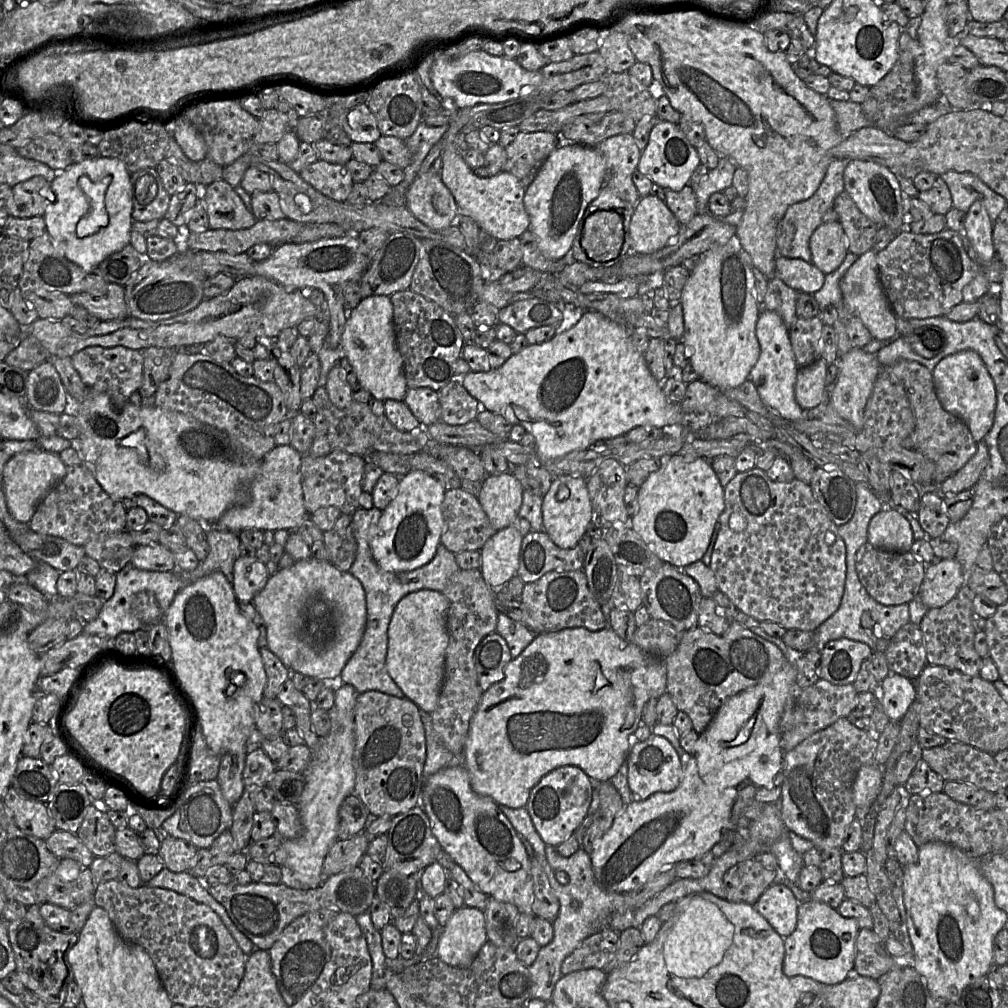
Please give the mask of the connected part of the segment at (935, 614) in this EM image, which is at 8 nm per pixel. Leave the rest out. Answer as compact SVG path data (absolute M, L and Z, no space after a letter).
M962 586L949 603L927 610L919 626L923 633L929 665L944 666L972 677L980 676L983 658L975 650L974 641L976 633L982 630L983 619L980 619L974 611L975 596L970 587Z

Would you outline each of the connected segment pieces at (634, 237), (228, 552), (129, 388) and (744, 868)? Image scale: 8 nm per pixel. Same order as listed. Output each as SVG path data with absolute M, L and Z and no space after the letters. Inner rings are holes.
M648 195L634 206L629 226L632 254L652 254L669 245L681 225L664 200Z
M208 528L207 542L209 554L195 570L183 573L176 569L176 572L181 574L185 583L195 582L213 572L222 572L232 582L234 563L241 557L241 540L238 533Z
M92 346L75 353L71 360L82 382L90 390L108 394L118 409L122 409L130 401L129 398L139 390L143 381L143 357L139 350L123 346L111 348Z
M753 859L741 861L724 874L724 899L753 905L774 884L776 875L776 870L765 868Z

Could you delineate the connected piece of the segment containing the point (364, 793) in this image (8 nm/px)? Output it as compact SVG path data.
M377 691L359 693L354 711L352 761L356 777L352 795L366 805L371 816L394 817L418 806L424 783L425 760L426 738L419 707L409 699L397 698Z

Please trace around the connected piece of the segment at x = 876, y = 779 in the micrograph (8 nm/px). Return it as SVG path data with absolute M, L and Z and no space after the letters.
M876 763L862 766L853 782L853 802L856 807L856 819L865 818L871 805L882 789L882 769Z

